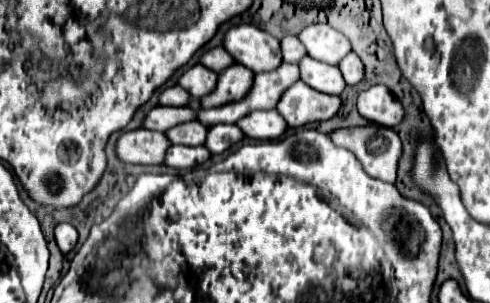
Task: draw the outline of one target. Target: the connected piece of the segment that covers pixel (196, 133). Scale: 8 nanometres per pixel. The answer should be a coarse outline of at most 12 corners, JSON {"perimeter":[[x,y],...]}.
{"perimeter":[[180,123],[166,137],[178,145],[204,145],[202,123]]}

